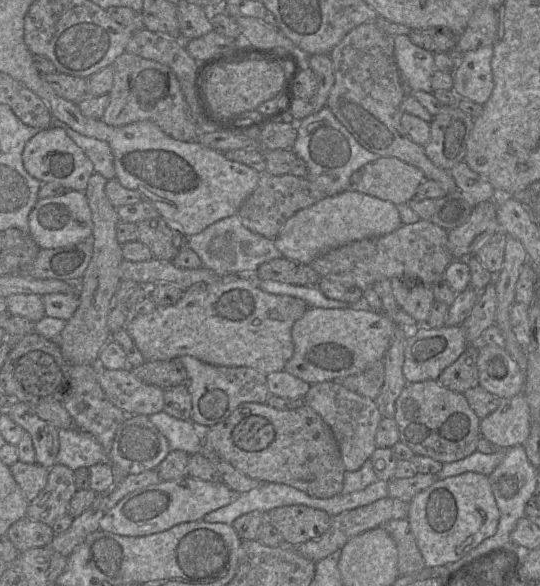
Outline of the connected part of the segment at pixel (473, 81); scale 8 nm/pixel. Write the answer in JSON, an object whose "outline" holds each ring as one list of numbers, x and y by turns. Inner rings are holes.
{"outline":[[492,45,467,51,456,57,452,89,458,98,465,98,482,106,487,102,494,88,492,57]]}

